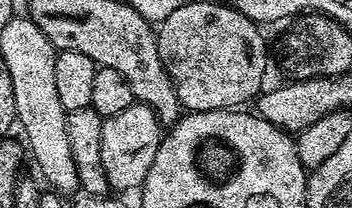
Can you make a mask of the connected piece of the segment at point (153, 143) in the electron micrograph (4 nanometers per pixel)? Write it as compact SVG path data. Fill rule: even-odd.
M137 100L124 108L124 112L116 112L116 116L103 121L100 132L100 160L104 160L104 172L108 176L111 191L137 191L145 183L148 170L152 168L152 160L156 160L163 133L164 127L156 112L152 112L150 106Z

